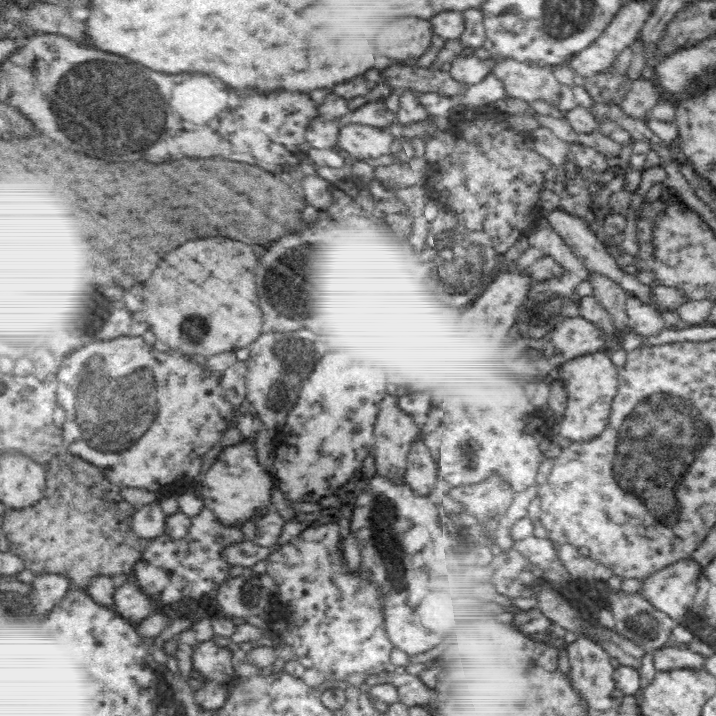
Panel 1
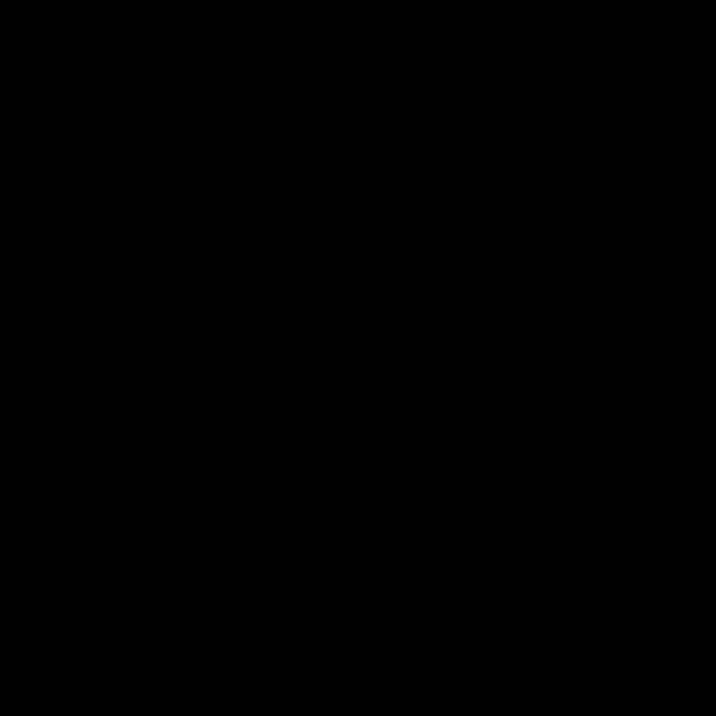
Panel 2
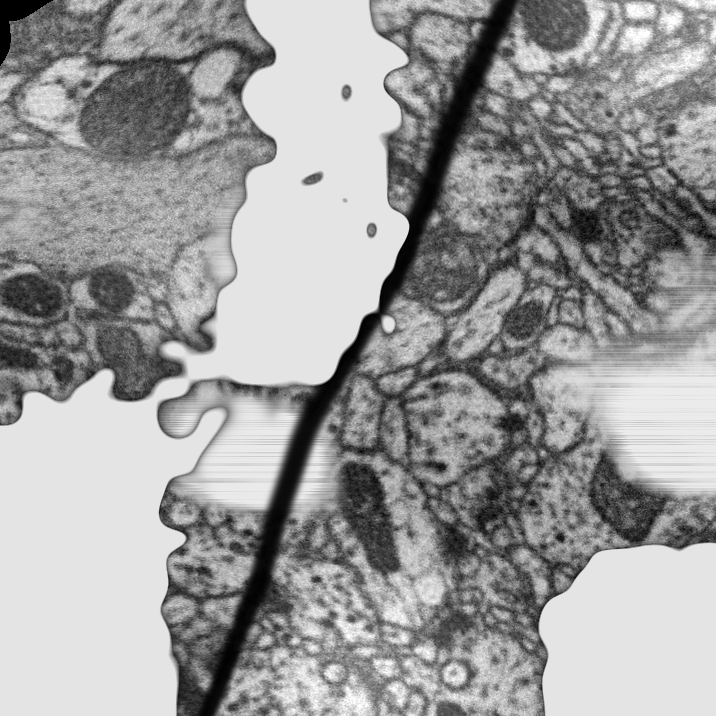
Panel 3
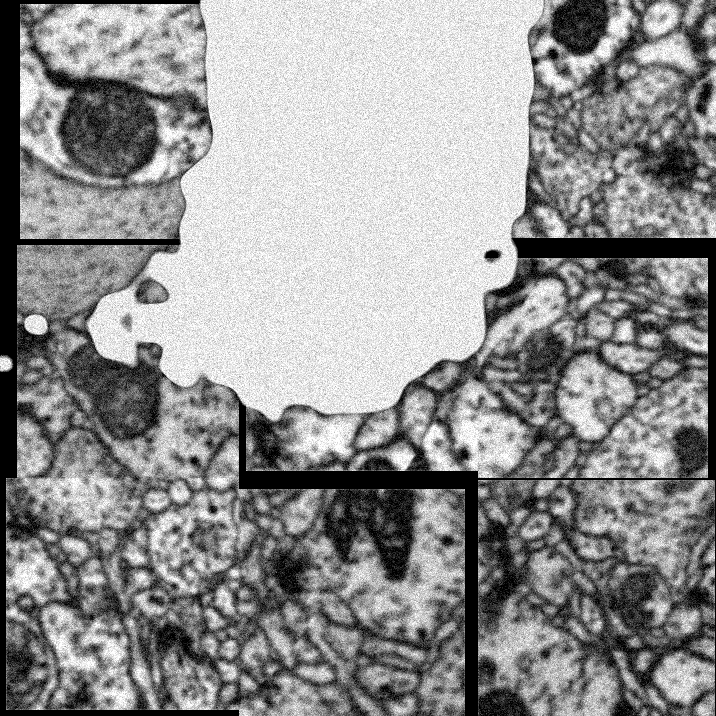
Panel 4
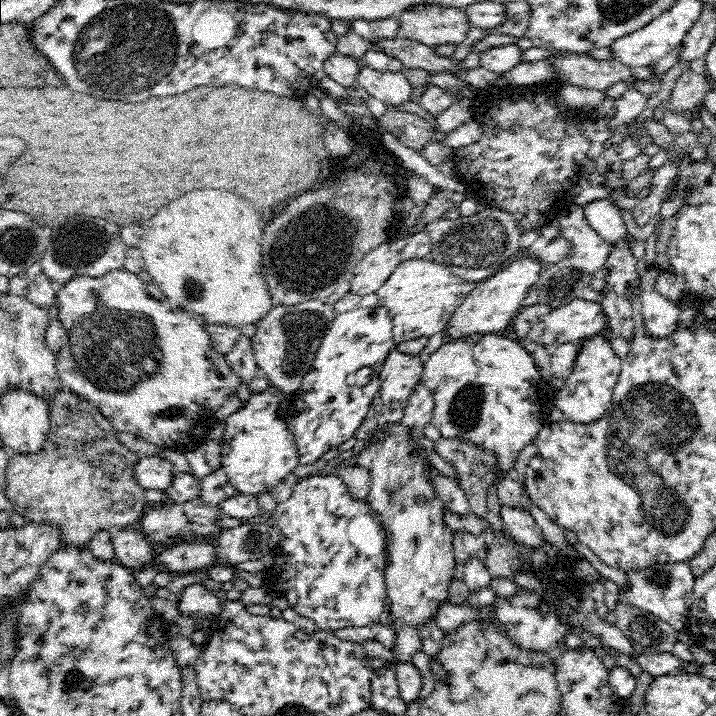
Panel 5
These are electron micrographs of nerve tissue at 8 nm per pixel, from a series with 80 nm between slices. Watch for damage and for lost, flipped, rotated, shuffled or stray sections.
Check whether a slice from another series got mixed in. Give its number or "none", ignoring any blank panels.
none

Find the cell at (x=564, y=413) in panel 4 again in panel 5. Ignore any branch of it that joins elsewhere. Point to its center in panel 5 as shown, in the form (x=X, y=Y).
(x=589, y=392)

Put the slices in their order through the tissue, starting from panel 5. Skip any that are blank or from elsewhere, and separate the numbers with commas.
5, 1, 3, 4

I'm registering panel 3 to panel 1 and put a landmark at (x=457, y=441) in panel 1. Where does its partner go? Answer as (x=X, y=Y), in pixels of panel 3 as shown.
(x=435, y=443)

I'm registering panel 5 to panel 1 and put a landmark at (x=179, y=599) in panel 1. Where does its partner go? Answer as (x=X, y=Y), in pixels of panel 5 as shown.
(x=184, y=547)

